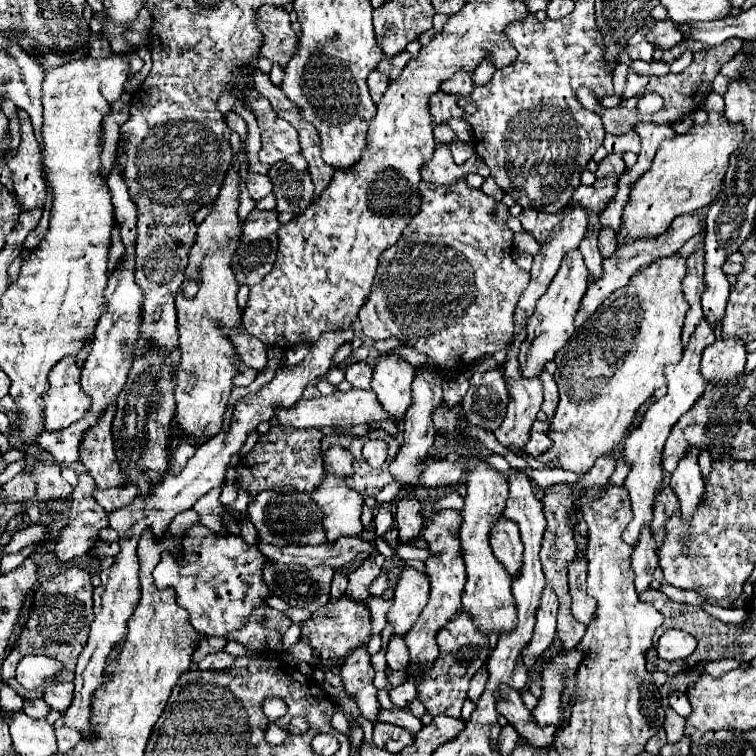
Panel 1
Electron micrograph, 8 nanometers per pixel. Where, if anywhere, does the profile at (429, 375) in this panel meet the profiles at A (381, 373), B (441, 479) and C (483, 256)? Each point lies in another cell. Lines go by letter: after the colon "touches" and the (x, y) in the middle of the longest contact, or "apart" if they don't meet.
A: touches (410, 396)
B: touches (421, 473)
C: touches (434, 368)

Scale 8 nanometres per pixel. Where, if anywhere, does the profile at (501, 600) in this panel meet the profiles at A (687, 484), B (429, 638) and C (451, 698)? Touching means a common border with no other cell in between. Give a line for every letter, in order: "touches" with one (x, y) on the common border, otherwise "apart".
A: apart
B: touches (465, 582)
C: touches (474, 622)

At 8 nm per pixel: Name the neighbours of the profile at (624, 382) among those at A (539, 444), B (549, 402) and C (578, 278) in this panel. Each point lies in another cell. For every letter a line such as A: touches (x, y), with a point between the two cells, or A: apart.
A: touches (550, 440)
B: touches (558, 396)
C: touches (565, 344)

